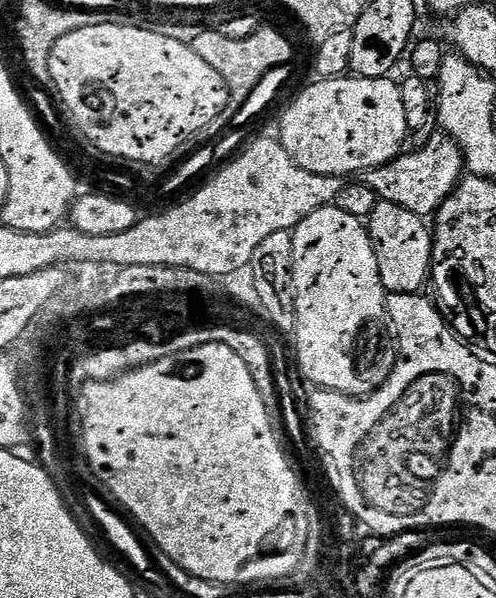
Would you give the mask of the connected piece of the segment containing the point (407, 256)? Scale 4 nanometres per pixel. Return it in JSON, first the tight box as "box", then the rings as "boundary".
{"box":[366,200,434,293],"boundary":[[[377,200],[374,211],[366,219],[372,246],[380,264],[380,278],[388,293],[420,293],[423,285],[429,284],[432,271],[434,233],[429,222],[398,203]]]}

